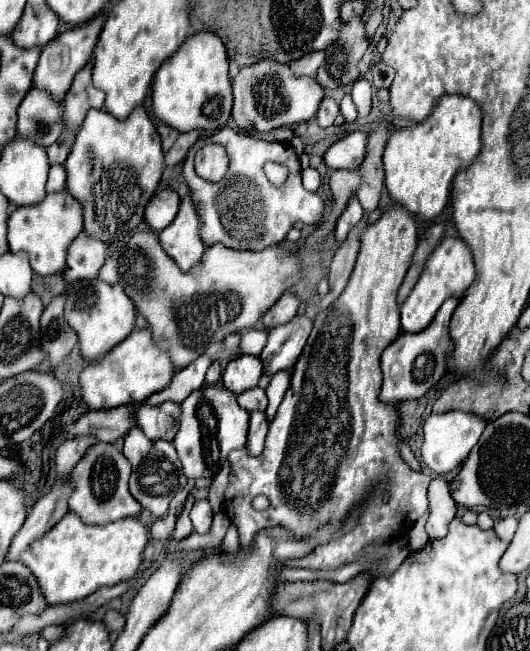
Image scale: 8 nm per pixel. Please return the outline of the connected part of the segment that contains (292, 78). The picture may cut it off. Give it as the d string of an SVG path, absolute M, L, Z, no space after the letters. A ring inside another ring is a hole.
M261 59L255 65L247 65L241 67L237 77L231 81L233 85L233 111L231 117L237 125L237 129L245 131L245 133L263 133L263 131L271 131L277 127L291 127L293 123L307 123L309 119L315 117L317 113L317 105L321 103L325 91L321 89L321 85L317 85L317 81L313 77L297 77L291 73L291 67L273 59Z

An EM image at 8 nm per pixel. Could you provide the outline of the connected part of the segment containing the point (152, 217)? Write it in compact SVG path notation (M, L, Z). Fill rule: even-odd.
M165 189L157 193L145 207L145 223L153 231L163 231L173 221L177 207L179 207L177 193L173 193L171 189Z

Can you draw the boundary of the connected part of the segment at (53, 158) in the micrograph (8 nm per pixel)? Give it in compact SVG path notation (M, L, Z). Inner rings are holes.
M57 143L57 145L51 145L51 147L47 149L47 155L49 155L49 163L51 163L51 165L53 165L53 163L65 163L69 151L67 151L65 145Z

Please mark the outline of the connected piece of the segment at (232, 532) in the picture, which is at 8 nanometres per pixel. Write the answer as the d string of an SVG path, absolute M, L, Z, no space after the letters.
M233 525L227 529L227 533L225 533L225 539L223 539L221 547L223 547L223 549L229 549L229 551L239 549L239 537L237 537L237 529L235 529Z

